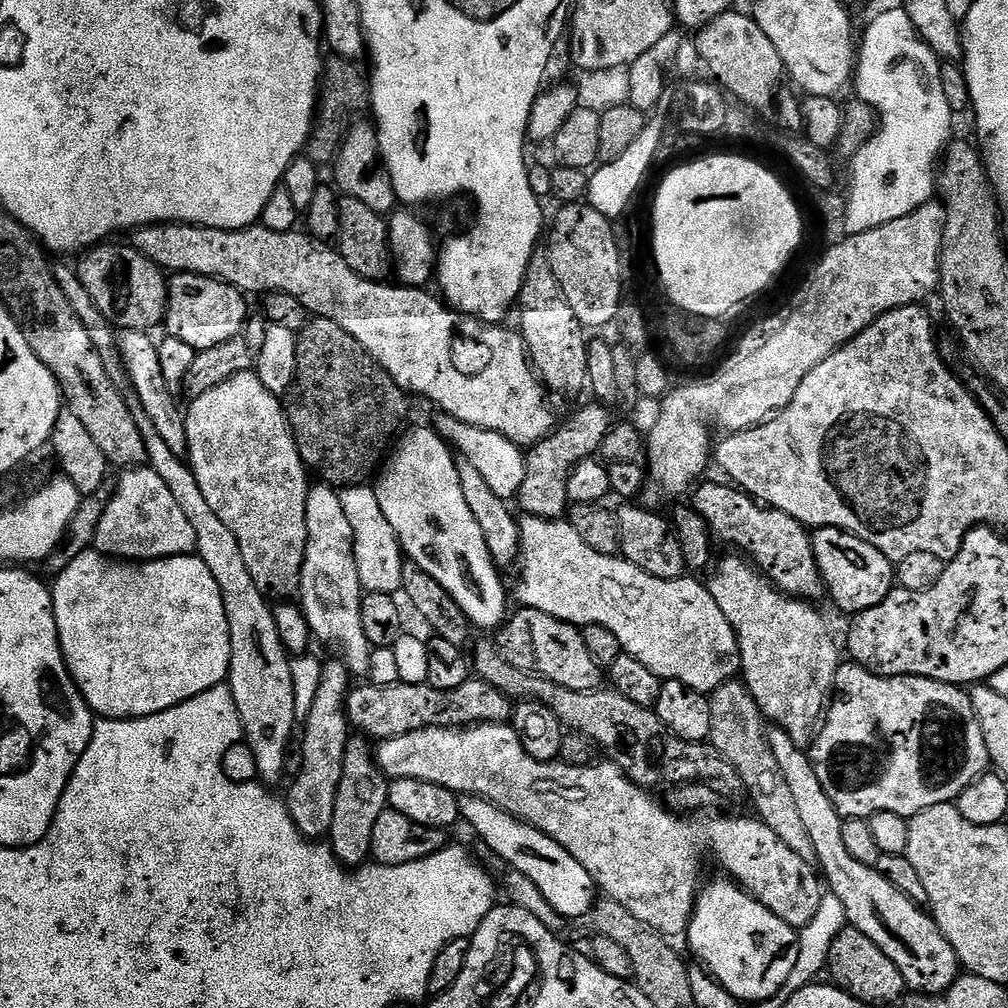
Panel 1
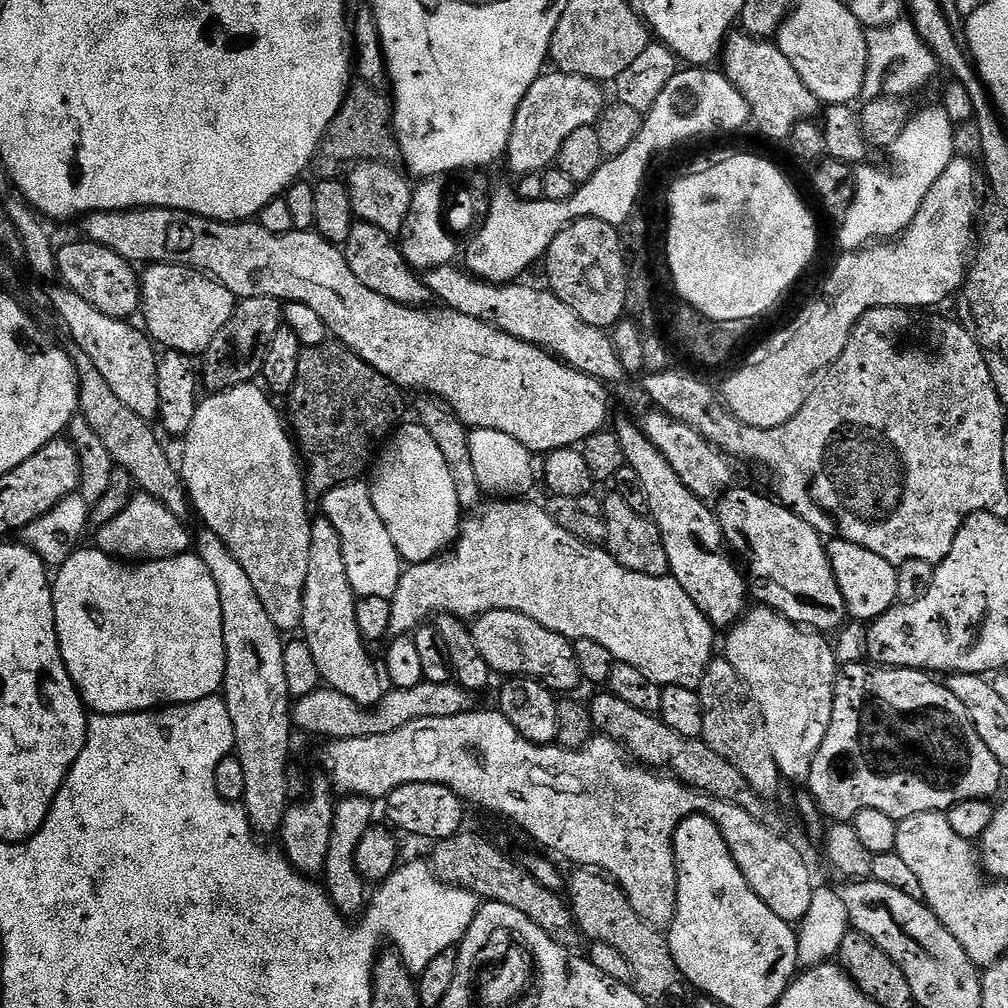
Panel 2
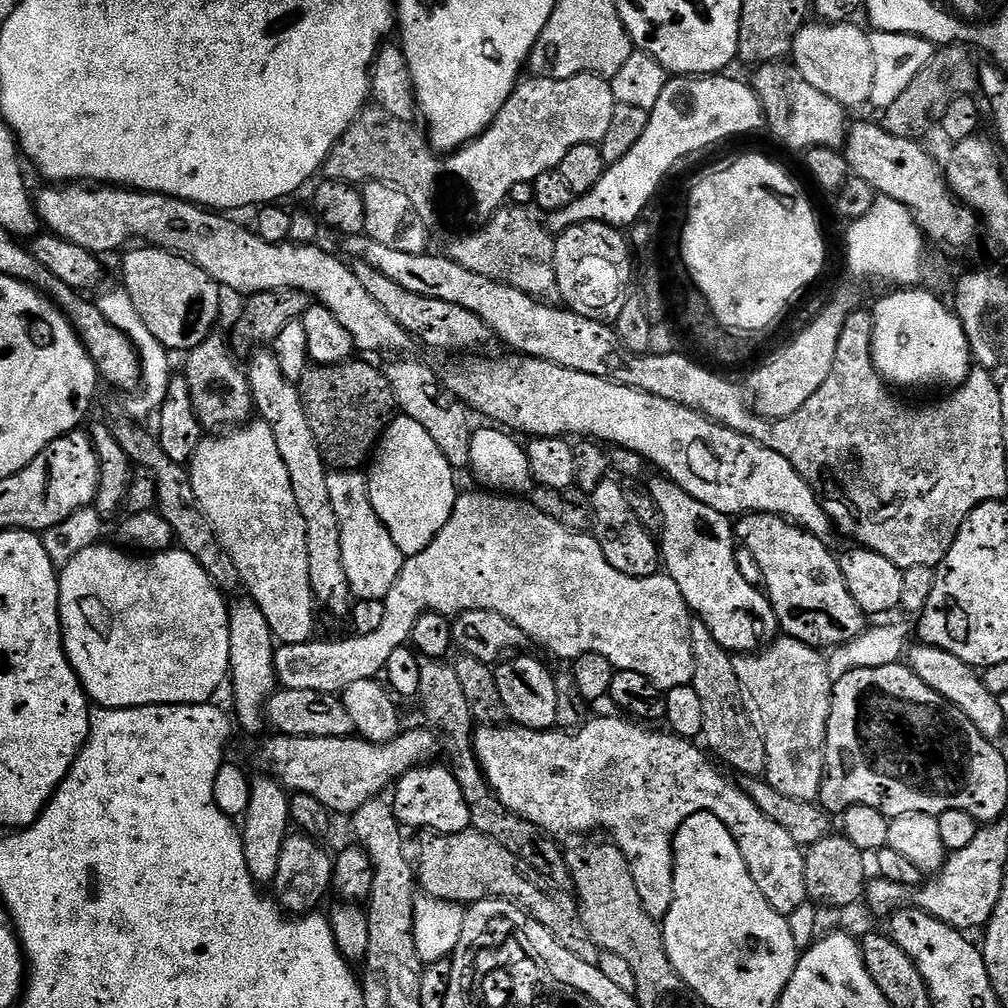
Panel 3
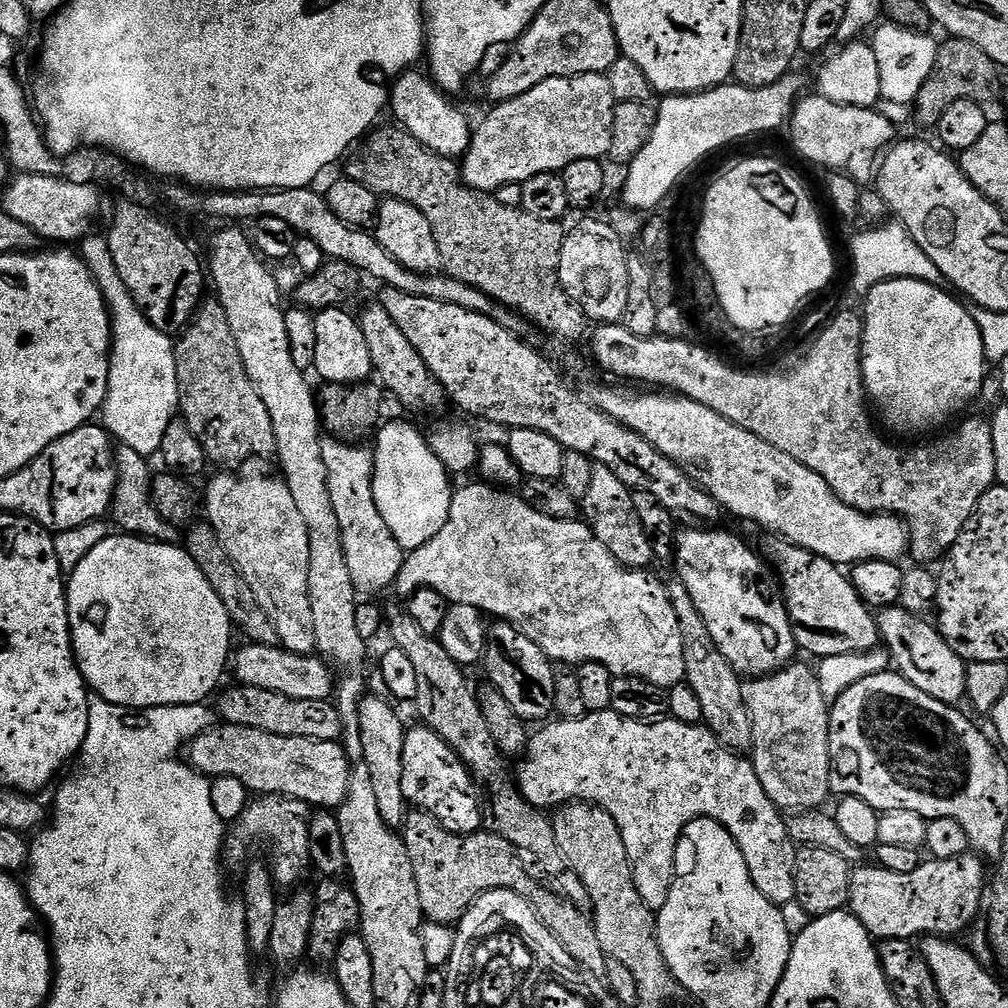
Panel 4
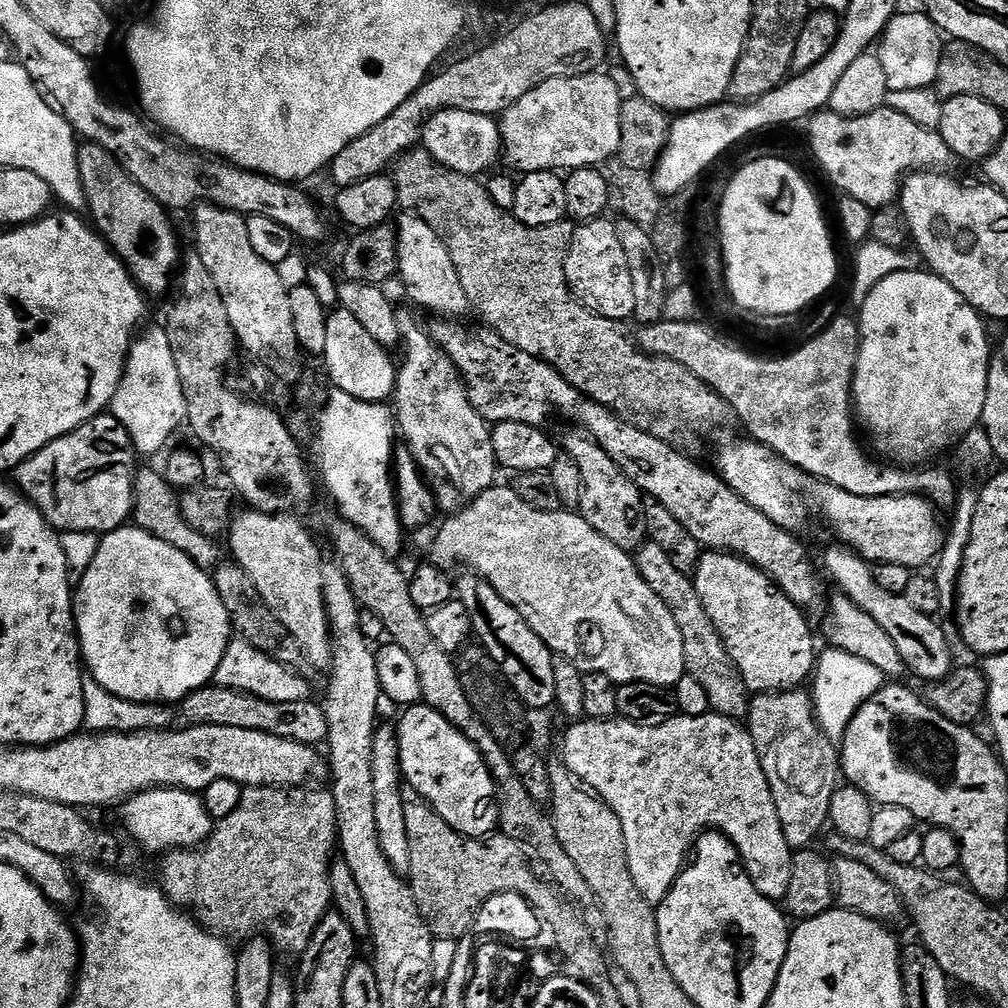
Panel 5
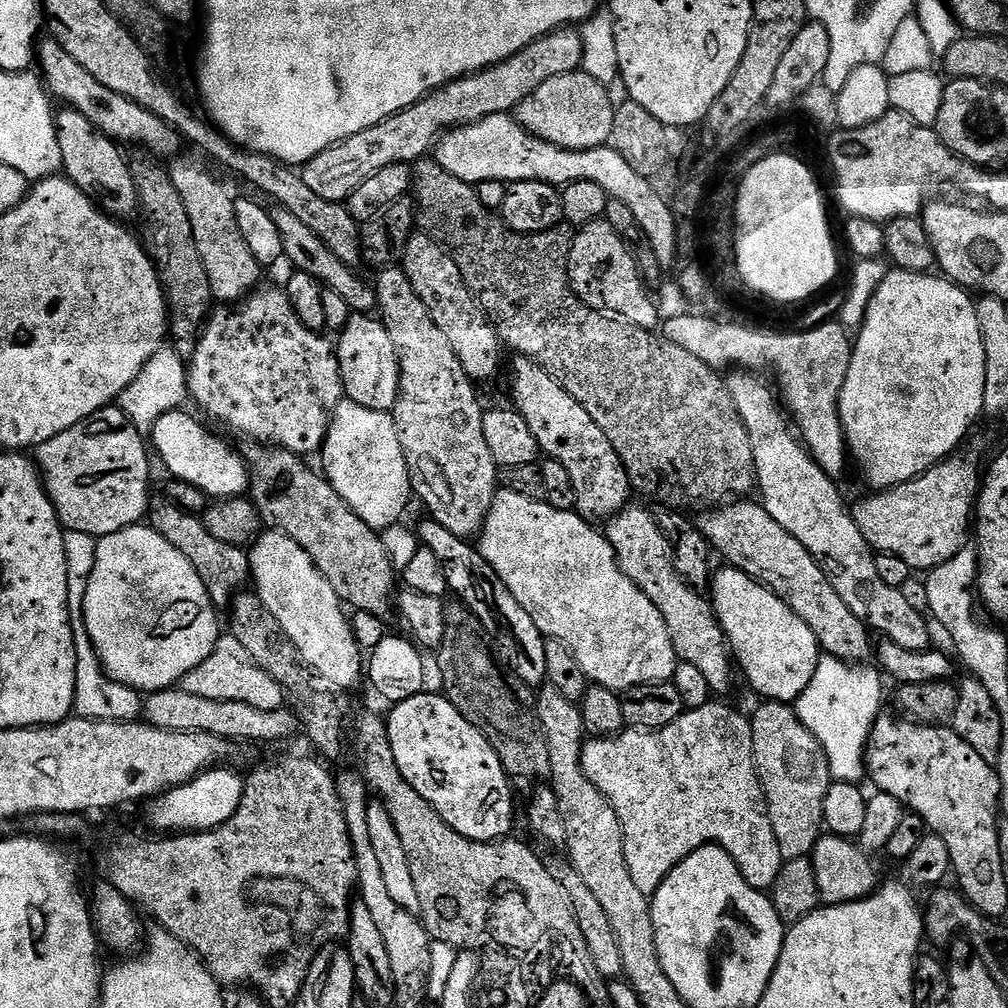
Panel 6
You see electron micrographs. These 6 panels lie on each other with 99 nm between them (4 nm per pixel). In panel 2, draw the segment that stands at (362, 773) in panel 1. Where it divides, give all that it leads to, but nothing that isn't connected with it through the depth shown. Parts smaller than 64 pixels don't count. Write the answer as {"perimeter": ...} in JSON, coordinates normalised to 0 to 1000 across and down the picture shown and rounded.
{"perimeter":[[[342,789],[333,794],[331,804],[331,819],[327,823],[327,843],[323,843],[323,859],[319,866],[319,877],[325,890],[331,895],[333,902],[340,909],[356,911],[361,908],[367,896],[367,885],[359,867],[355,867],[355,859],[351,855],[351,847],[355,844],[355,835],[363,828],[363,823],[371,819],[369,813],[373,810],[370,795],[363,790]]]}

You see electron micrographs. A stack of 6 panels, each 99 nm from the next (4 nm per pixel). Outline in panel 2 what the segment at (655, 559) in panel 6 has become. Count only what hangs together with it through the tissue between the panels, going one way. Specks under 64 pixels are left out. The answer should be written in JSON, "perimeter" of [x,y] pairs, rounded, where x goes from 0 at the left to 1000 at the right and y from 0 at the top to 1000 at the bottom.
{"perimeter":[[[708,653],[700,661],[693,684],[698,711],[696,712],[696,733],[704,744],[716,748],[736,767],[736,772],[756,788],[756,792],[769,795],[774,786],[776,771],[768,747],[764,744],[764,731],[760,728],[760,716],[746,695],[742,683],[736,677],[732,665],[717,653]]]}

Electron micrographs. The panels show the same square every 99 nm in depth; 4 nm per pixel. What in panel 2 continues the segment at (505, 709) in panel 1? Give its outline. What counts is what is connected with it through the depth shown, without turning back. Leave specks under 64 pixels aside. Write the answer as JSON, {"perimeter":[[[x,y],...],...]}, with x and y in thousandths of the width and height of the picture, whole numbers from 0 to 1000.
{"perimeter":[[[451,677],[442,679],[420,678],[406,683],[389,683],[382,686],[379,696],[369,702],[360,702],[351,692],[335,688],[335,685],[317,681],[313,687],[295,693],[290,699],[290,716],[295,723],[311,726],[313,730],[325,730],[326,735],[347,732],[367,732],[375,728],[387,728],[403,720],[403,716],[415,716],[415,712],[432,710],[453,710],[469,705],[469,688],[463,687]]]}

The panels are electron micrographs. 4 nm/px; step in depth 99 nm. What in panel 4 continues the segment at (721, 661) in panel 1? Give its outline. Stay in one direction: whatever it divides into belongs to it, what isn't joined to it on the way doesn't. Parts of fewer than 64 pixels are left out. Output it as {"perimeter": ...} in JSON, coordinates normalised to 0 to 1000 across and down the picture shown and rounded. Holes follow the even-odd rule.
{"perimeter":[[[479,478],[471,479],[464,480],[461,484],[453,483],[449,487],[448,501],[442,522],[438,522],[438,526],[435,526],[435,530],[431,530],[431,534],[427,534],[427,538],[423,538],[423,542],[402,551],[399,565],[393,571],[391,587],[394,587],[398,593],[404,593],[412,589],[416,583],[435,585],[435,589],[438,589],[438,593],[442,593],[445,600],[470,601],[485,612],[492,611],[488,613],[493,616],[510,620],[515,627],[522,629],[522,633],[529,635],[549,657],[559,657],[568,661],[581,657],[597,657],[597,661],[601,661],[601,665],[605,665],[608,672],[641,673],[661,684],[667,683],[679,675],[681,653],[679,652],[677,625],[673,617],[673,609],[669,609],[667,594],[663,592],[663,584],[658,578],[655,580],[649,572],[642,571],[644,569],[642,566],[628,565],[615,561],[605,550],[605,546],[601,546],[601,542],[597,542],[597,538],[593,538],[593,534],[582,519],[576,518],[574,515],[551,516],[542,510],[534,510],[534,506],[527,504],[520,496],[519,491],[513,490],[511,487],[497,486]],[[252,639],[235,642],[228,655],[228,667],[234,670],[235,680],[252,681],[256,685],[268,685],[272,688],[284,688],[284,692],[296,692],[300,696],[329,694],[334,672],[324,655],[316,650],[301,651],[284,646],[281,641]]]}

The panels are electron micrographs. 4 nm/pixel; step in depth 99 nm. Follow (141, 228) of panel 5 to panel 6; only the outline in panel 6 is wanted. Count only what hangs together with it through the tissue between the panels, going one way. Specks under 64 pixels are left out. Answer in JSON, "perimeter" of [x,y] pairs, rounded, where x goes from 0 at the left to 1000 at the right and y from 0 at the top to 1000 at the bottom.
{"perimeter":[[[63,105],[55,112],[58,142],[62,147],[63,174],[81,192],[85,192],[107,214],[120,220],[127,220],[131,213],[136,213],[139,197],[133,185],[131,163],[122,155],[120,144],[110,139],[93,121],[81,117],[77,109]]]}

